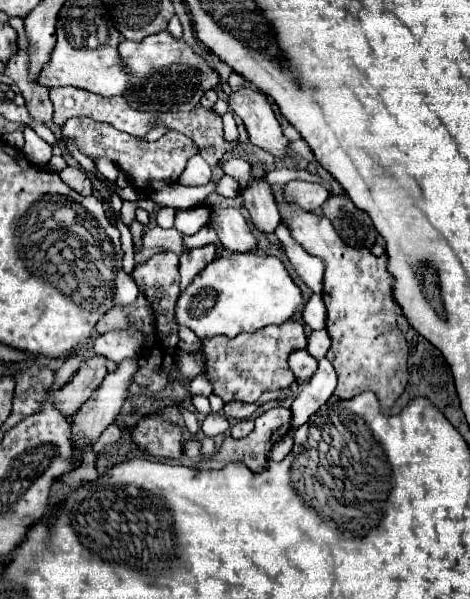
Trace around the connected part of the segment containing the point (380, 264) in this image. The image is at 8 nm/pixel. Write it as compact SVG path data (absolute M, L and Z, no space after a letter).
M274 187L274 195L280 207L280 215L284 217L284 221L288 223L292 237L314 257L320 257L324 261L324 305L328 311L328 321L326 321L326 329L328 335L332 339L332 347L326 355L326 359L334 365L336 375L338 375L338 387L334 391L334 395L338 399L352 399L364 391L372 391L382 409L392 407L398 397L404 393L406 385L408 385L408 365L406 365L406 357L408 357L408 343L402 335L402 331L396 325L396 315L398 315L398 305L392 299L392 277L386 271L386 255L382 257L374 257L368 249L354 249L348 247L334 231L332 223L328 219L324 219L322 215L314 215L314 213L306 213L300 211L300 207L292 207L292 203L284 201L284 189L276 189Z

